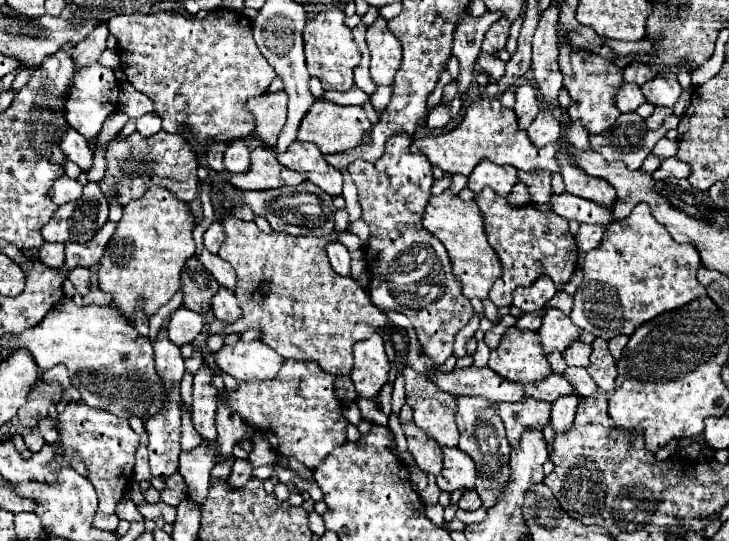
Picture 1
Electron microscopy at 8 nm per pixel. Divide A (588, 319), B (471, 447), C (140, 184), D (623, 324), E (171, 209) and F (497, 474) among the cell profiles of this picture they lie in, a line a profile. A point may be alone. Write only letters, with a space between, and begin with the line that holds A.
A D
B F
C
E

